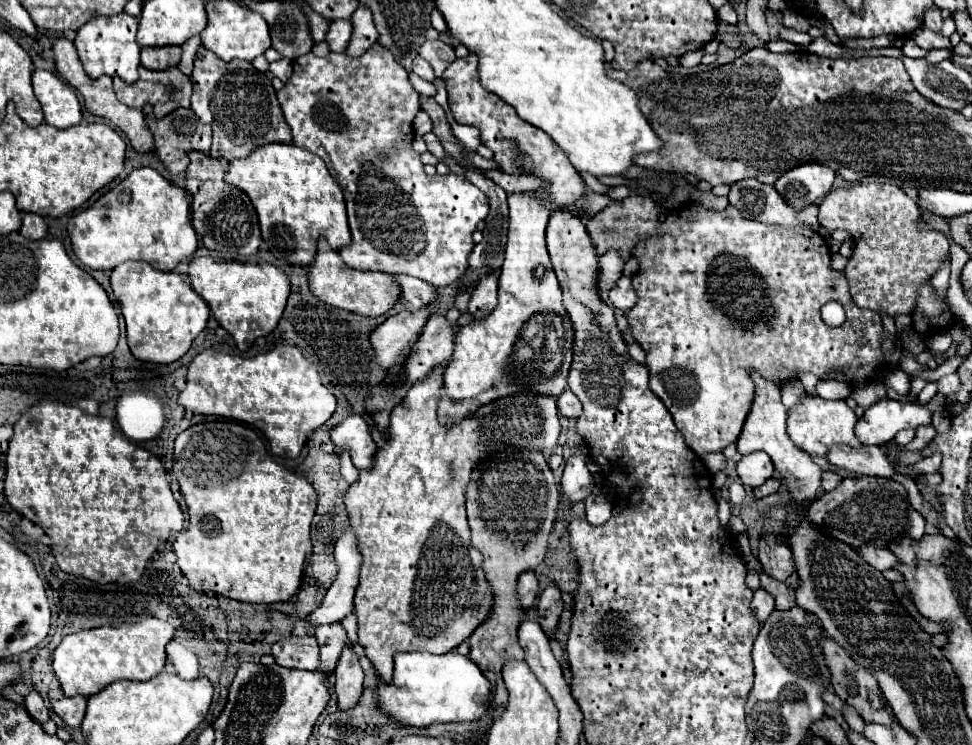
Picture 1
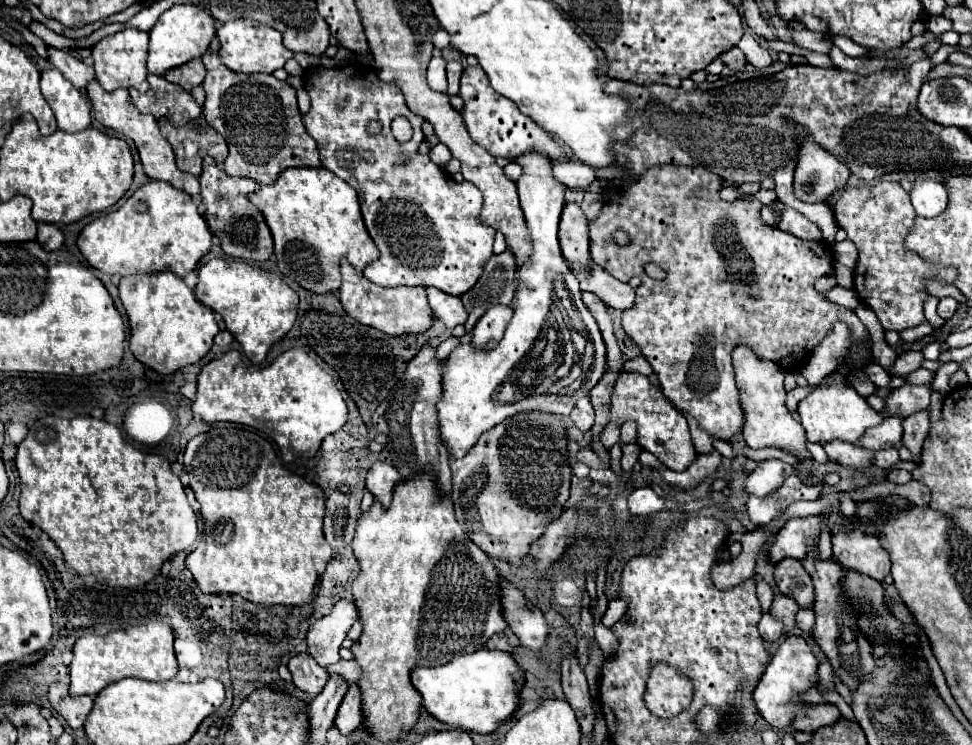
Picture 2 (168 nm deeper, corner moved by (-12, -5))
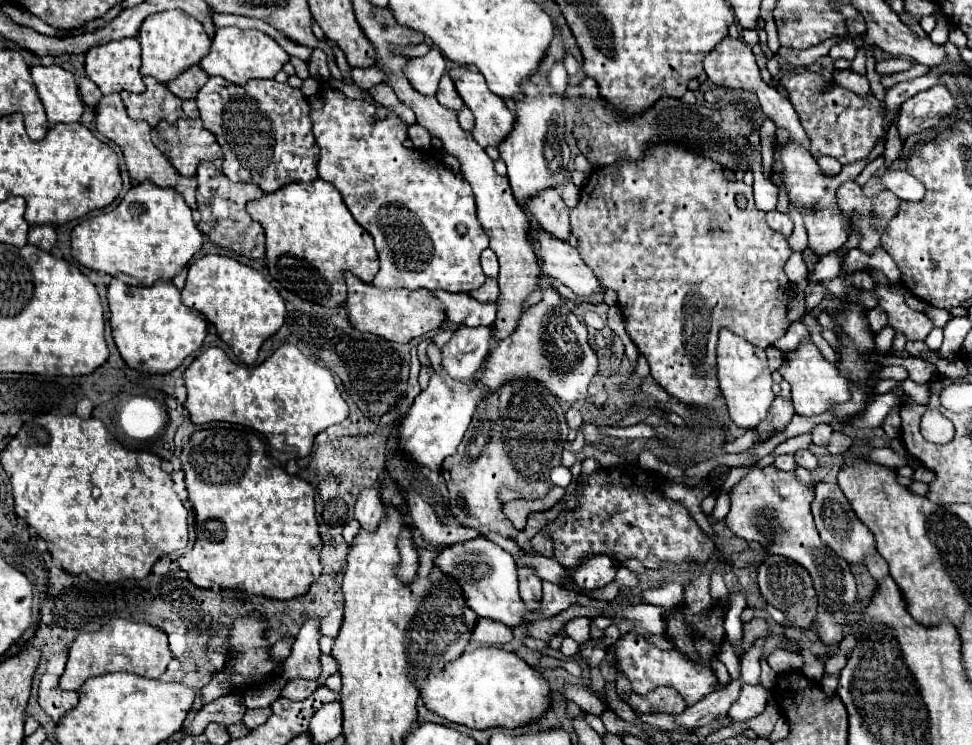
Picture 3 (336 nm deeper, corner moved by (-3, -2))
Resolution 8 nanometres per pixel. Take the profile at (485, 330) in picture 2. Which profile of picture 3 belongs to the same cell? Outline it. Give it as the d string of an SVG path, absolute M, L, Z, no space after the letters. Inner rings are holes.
M461 327L441 349L441 367L453 379L471 379L483 365L493 339L491 327Z

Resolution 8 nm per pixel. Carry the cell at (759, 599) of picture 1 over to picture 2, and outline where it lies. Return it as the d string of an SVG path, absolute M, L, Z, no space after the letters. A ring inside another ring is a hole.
M770 612L762 614L762 620L758 624L758 630L760 630L760 636L768 642L776 642L778 638L782 638L782 620L774 618Z

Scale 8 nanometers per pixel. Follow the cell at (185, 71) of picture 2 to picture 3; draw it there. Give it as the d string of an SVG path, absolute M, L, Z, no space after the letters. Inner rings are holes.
M193 67L193 69L187 69L185 73L181 73L175 81L171 81L167 87L171 89L171 93L179 99L195 99L199 89L205 85L205 81L209 79L209 75L205 75L201 71L201 67Z

